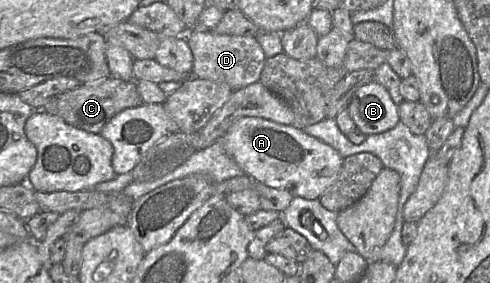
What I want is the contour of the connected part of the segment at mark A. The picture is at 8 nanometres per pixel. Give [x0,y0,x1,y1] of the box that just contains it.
[220,117,344,199]

